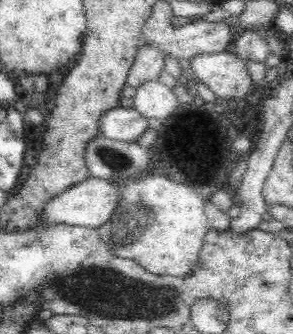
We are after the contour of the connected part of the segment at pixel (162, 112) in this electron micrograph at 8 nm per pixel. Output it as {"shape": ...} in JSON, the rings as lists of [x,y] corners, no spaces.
{"shape":[[[158,80],[145,81],[136,88],[133,98],[133,108],[142,116],[148,118],[166,118],[174,113],[178,99],[171,88]]]}

